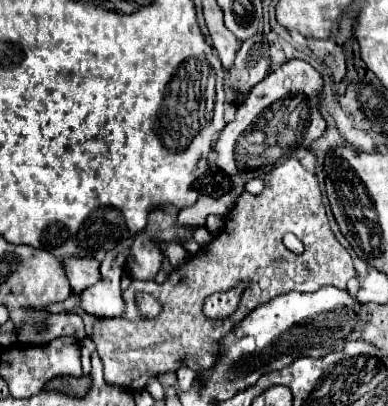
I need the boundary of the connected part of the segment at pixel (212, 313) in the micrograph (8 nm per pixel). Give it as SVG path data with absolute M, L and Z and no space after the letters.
M243 285L231 289L231 291L225 291L225 293L215 293L211 297L207 297L205 301L205 315L209 319L225 319L229 317L235 309L237 309L237 303L241 299L241 291L243 291Z

